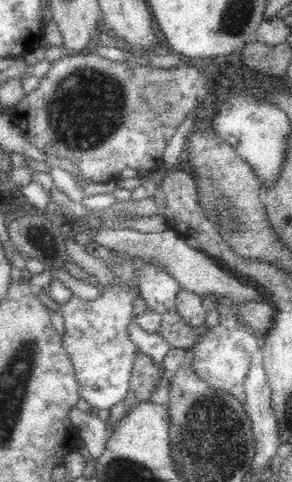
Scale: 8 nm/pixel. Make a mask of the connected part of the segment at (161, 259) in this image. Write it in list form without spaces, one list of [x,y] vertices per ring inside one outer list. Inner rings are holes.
[[[105,226],[94,230],[91,235],[91,240],[95,241],[97,244],[108,248],[109,250],[125,251],[131,256],[139,258],[141,260],[151,260],[155,261],[155,264],[163,266],[177,282],[180,284],[180,288],[185,289],[191,293],[197,295],[207,294],[214,298],[225,299],[229,302],[249,302],[249,300],[263,301],[261,297],[263,294],[259,292],[255,287],[242,284],[239,280],[231,274],[225,272],[225,268],[217,267],[215,261],[211,259],[208,255],[205,255],[201,250],[193,249],[185,243],[185,238],[178,234],[172,229],[165,230],[165,232],[159,232],[159,234],[142,234],[141,232],[136,232],[136,230],[131,229],[108,229]]]

